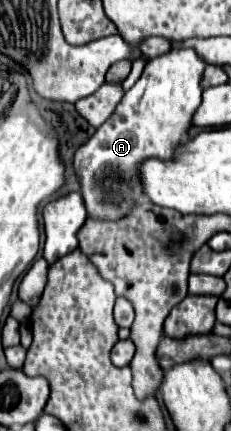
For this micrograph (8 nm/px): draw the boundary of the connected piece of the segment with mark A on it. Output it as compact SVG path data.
M170 49L168 53L150 59L140 79L128 89L126 97L122 97L116 113L76 151L74 167L80 175L82 197L90 217L124 217L142 197L136 167L146 157L172 157L190 127L192 113L202 101L202 75L206 67L208 63L196 49Z

